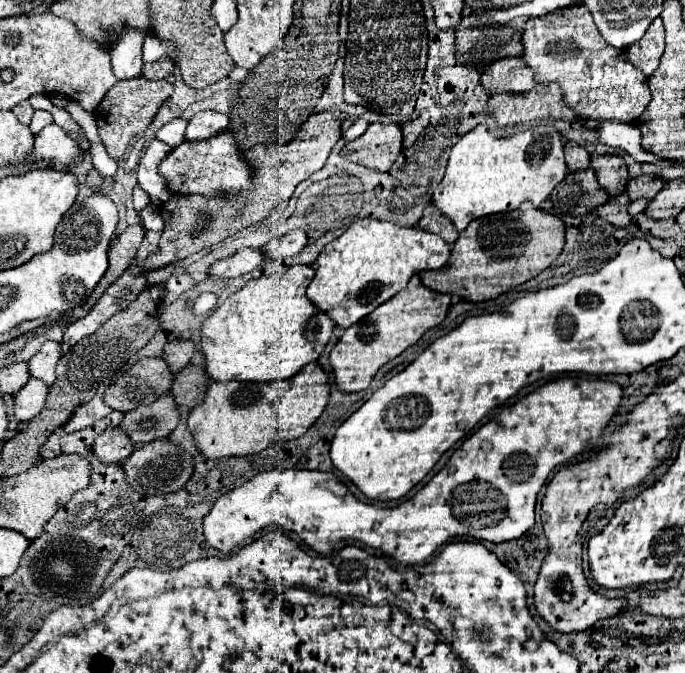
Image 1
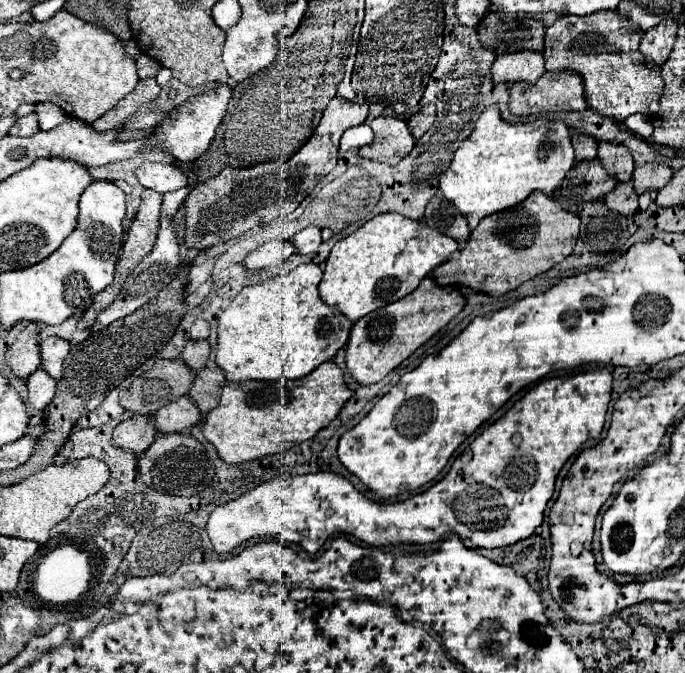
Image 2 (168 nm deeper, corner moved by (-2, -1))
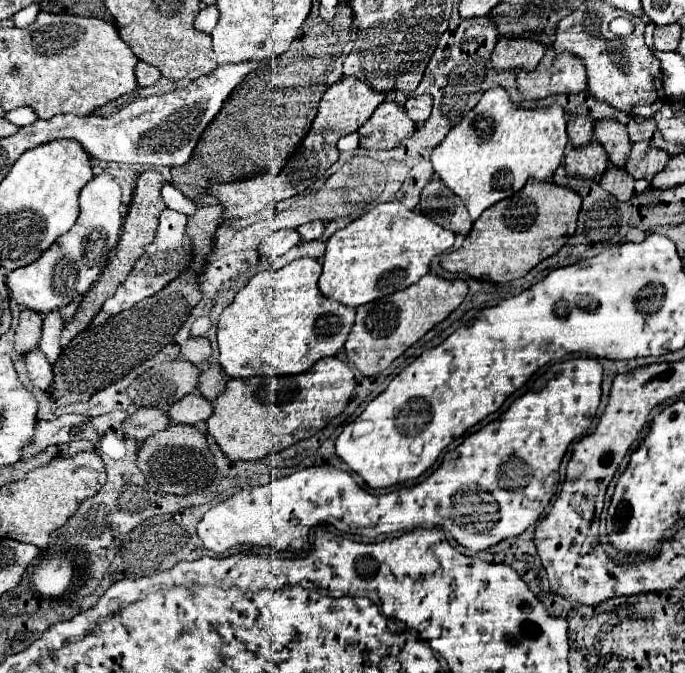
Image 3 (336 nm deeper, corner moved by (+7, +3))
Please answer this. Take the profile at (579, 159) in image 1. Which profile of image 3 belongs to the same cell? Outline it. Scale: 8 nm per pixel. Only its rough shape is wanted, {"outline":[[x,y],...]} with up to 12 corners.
{"outline":[[571,115],[569,141],[575,147],[593,139],[595,121],[587,115]]}

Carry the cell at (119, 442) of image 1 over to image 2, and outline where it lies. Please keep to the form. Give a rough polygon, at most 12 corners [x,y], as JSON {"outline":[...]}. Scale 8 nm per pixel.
{"outline":[[146,415],[118,423],[112,443],[136,455],[156,437]]}

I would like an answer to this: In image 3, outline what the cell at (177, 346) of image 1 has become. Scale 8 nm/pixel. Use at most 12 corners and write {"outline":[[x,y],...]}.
{"outline":[[191,337],[181,347],[181,357],[203,365],[211,357],[205,337]]}

